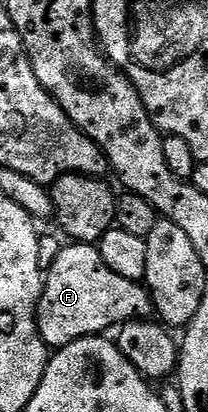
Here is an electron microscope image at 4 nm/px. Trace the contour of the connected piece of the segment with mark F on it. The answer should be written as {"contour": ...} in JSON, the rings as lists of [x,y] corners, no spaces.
{"contour":[[[67,243],[45,270],[43,294],[35,307],[35,326],[48,347],[62,347],[82,337],[106,334],[106,329],[114,330],[124,321],[146,318],[152,309],[144,286],[109,271],[94,244]]]}

